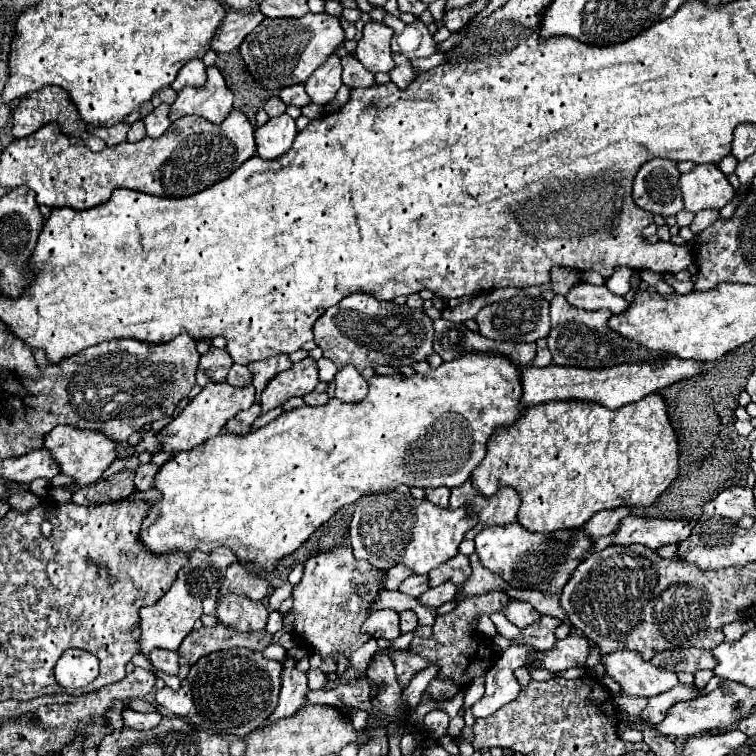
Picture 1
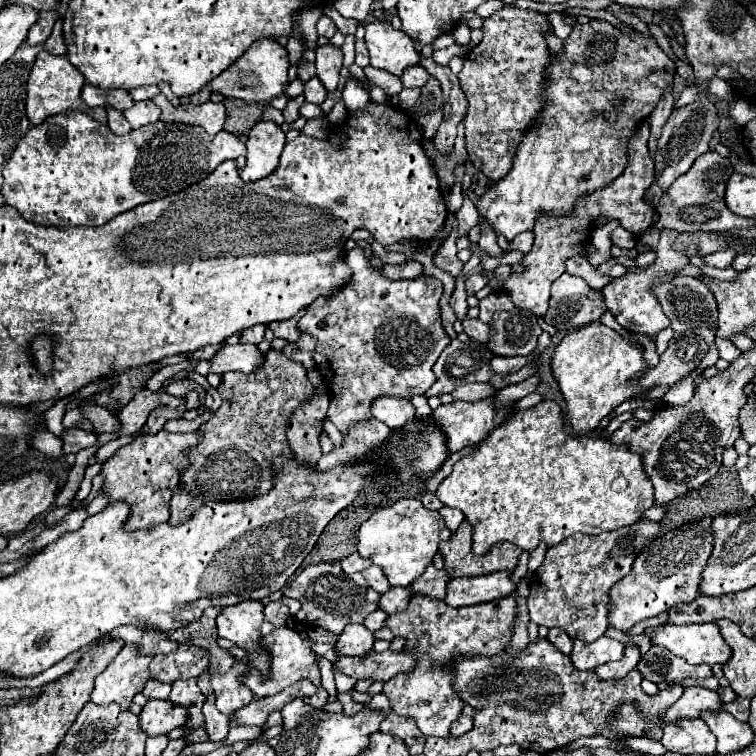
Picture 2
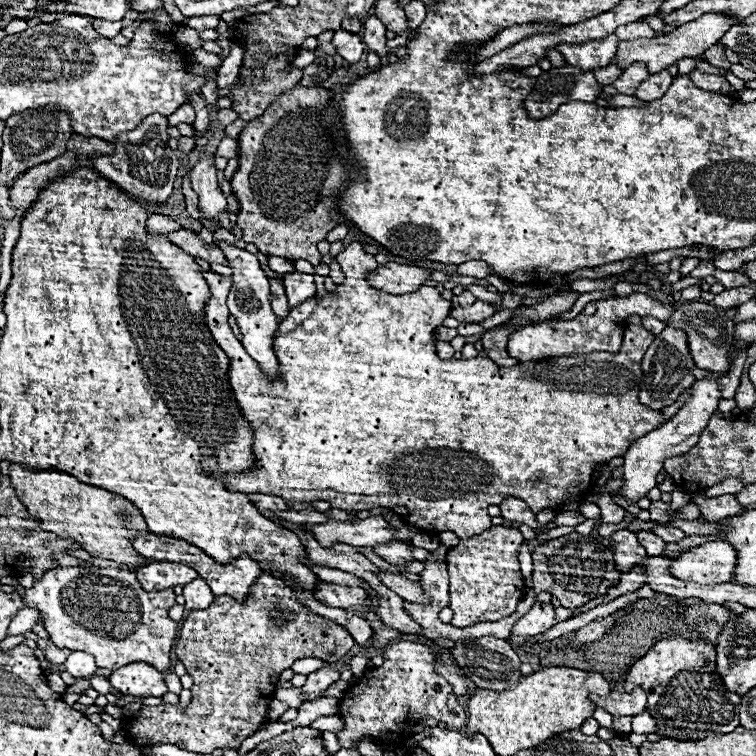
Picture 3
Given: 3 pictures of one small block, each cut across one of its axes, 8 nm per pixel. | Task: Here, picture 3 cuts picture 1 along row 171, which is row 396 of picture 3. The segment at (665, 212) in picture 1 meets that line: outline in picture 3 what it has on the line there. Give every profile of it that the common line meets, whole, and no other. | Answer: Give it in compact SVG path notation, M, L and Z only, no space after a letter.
M664 328L656 340L650 344L650 348L644 354L642 360L642 384L640 384L640 402L644 406L650 406L654 410L662 410L676 402L676 398L682 394L684 388L690 388L694 384L694 360L688 348L688 336L680 328Z

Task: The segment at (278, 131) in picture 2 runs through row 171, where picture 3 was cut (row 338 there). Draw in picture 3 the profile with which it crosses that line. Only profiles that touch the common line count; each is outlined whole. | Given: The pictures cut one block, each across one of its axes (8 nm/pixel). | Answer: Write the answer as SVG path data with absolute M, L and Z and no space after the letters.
M218 242L218 246L224 252L228 266L232 268L232 288L230 288L230 296L228 296L228 308L230 308L230 314L236 316L238 326L242 330L242 344L244 344L246 352L258 362L260 370L270 380L274 380L278 376L280 364L278 364L278 358L276 358L274 346L272 346L274 336L278 332L278 318L274 316L272 306L270 306L270 282L254 254L250 254L244 248L230 246L228 242Z

